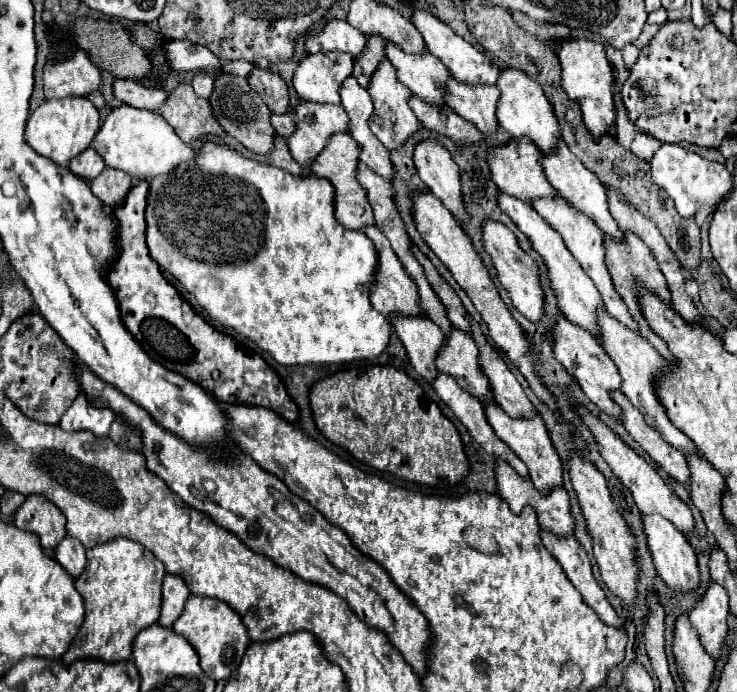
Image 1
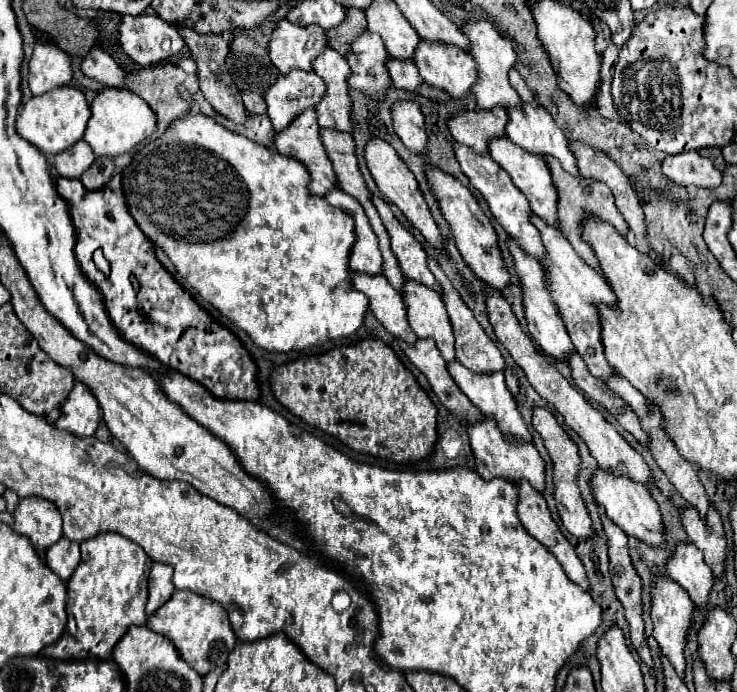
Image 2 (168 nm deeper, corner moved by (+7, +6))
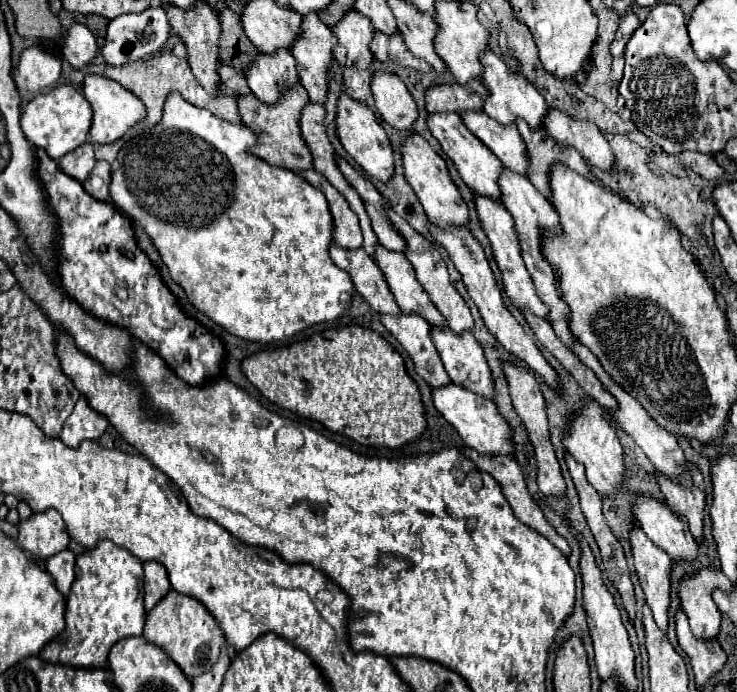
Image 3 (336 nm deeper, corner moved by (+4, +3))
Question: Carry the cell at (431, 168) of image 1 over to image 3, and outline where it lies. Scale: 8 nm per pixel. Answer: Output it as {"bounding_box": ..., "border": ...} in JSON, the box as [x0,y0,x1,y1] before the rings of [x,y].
{"bounding_box":[370,69,418,131],"border":[[[380,69],[372,73],[370,87],[382,119],[396,129],[410,131],[414,127],[418,111],[402,79],[392,69]]]}

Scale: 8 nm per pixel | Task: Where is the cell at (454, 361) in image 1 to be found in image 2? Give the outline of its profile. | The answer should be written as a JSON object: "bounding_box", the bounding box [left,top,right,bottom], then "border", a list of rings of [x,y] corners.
{"bounding_box":[403,280,455,360],"border":[[[407,280],[403,300],[409,310],[409,324],[417,338],[433,338],[443,360],[455,360],[455,336],[443,298],[437,292],[427,290],[427,286]]]}

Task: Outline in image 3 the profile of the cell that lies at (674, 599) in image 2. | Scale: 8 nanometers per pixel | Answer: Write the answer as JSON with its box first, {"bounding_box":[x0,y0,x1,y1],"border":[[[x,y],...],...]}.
{"bounding_box":[630,519,670,631],"border":[[[632,519],[630,531],[634,567],[640,585],[646,595],[656,623],[666,631],[668,627],[668,605],[670,605],[670,557],[664,549],[656,547],[642,531],[640,523]]]}

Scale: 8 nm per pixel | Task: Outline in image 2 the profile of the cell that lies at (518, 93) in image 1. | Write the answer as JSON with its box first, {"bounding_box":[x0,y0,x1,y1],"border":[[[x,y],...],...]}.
{"bounding_box":[463,20,521,110],"border":[[[475,20],[475,22],[467,22],[463,28],[463,34],[471,40],[471,56],[477,62],[477,70],[479,70],[479,80],[477,86],[473,88],[473,94],[477,98],[477,106],[481,110],[491,110],[493,106],[501,106],[501,108],[521,108],[521,98],[517,94],[517,90],[511,86],[509,82],[509,72],[515,70],[517,66],[517,52],[513,50],[513,44],[503,38],[495,26],[487,20]]]}

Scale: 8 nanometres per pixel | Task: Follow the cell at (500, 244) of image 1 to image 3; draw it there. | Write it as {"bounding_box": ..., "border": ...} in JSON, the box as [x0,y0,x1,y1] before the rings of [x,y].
{"bounding_box":[400,131,468,229],"border":[[[408,131],[406,139],[400,145],[400,153],[402,153],[402,167],[404,167],[404,177],[408,181],[408,185],[414,189],[416,197],[420,199],[426,215],[436,221],[440,227],[448,229],[450,225],[460,225],[466,227],[468,225],[468,207],[464,203],[464,199],[460,197],[458,187],[452,183],[446,161],[428,145],[428,141],[416,133],[416,131]]]}

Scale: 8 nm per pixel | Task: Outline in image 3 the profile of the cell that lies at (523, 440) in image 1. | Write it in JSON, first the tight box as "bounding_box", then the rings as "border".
{"bounding_box":[430,327,494,399],"border":[[[432,327],[430,329],[430,337],[438,349],[438,355],[444,363],[444,369],[446,373],[450,375],[452,381],[456,381],[456,385],[464,385],[464,389],[472,389],[474,393],[480,393],[488,399],[492,399],[494,395],[494,381],[492,381],[492,375],[490,375],[490,369],[488,369],[488,363],[484,359],[484,351],[480,347],[480,343],[474,339],[472,333],[454,333],[450,327],[446,329],[440,329],[440,327]]]}

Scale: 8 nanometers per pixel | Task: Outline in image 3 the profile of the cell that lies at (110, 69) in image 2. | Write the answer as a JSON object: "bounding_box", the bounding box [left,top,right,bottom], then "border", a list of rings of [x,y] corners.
{"bounding_box":[62,23,98,67],"border":[[[72,23],[62,37],[62,53],[74,67],[86,67],[96,55],[98,45],[90,29],[82,23]]]}

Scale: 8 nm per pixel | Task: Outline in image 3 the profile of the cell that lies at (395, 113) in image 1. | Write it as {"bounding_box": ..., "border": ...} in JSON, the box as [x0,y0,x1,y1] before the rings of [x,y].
{"bounding_box":[332,9,374,67],"border":[[[354,9],[346,11],[344,17],[336,25],[332,25],[332,33],[338,39],[338,43],[334,45],[334,57],[340,61],[342,67],[370,67],[374,57],[368,49],[368,43],[372,39],[374,27],[370,25],[368,17],[360,15]]]}

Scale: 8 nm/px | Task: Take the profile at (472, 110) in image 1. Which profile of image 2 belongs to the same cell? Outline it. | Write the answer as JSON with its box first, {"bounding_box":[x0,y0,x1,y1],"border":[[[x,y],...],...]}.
{"bounding_box":[415,40,479,98],"border":[[[421,40],[415,66],[429,86],[439,88],[453,98],[469,96],[471,86],[479,78],[475,60],[469,54],[461,54],[457,46],[427,44]]]}

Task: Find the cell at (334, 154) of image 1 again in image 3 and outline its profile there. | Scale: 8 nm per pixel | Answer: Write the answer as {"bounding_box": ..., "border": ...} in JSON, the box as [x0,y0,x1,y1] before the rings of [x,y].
{"bounding_box":[238,85,312,171],"border":[[[302,85],[284,87],[276,103],[262,103],[254,95],[238,97],[238,111],[240,111],[242,123],[248,129],[252,129],[256,135],[256,145],[250,149],[250,153],[268,161],[270,165],[280,165],[290,171],[312,167],[312,155],[308,153],[308,145],[300,141],[300,125],[298,125],[300,109],[306,103],[308,103],[308,93],[304,91]]]}

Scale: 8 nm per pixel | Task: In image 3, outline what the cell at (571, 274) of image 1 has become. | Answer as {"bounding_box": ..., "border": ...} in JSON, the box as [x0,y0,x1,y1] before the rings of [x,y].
{"bounding_box":[428,113,502,201],"border":[[[428,113],[428,129],[438,139],[442,151],[452,159],[456,165],[460,177],[464,183],[472,189],[476,189],[482,195],[488,195],[496,201],[500,201],[500,195],[496,193],[496,171],[502,169],[502,161],[496,159],[496,155],[490,153],[490,149],[468,131],[468,127],[462,123],[460,115],[456,113]]]}

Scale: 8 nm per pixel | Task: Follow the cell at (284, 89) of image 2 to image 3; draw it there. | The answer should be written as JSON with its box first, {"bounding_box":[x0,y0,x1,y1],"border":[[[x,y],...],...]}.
{"bounding_box":[246,49,300,101],"border":[[[276,49],[274,53],[258,53],[254,63],[246,71],[248,87],[260,101],[276,101],[284,85],[300,83],[294,67],[294,57],[288,49]]]}

